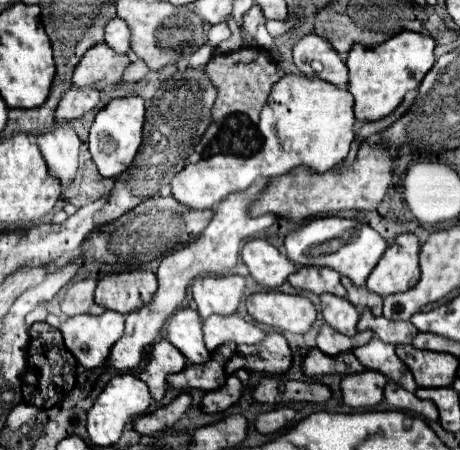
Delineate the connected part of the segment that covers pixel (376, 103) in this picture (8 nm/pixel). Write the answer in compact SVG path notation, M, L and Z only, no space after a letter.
M400 32L380 46L364 48L364 44L354 44L348 52L348 90L352 92L356 104L354 114L362 122L382 120L392 114L404 100L408 90L420 86L422 78L434 66L436 42L432 36L420 32Z

